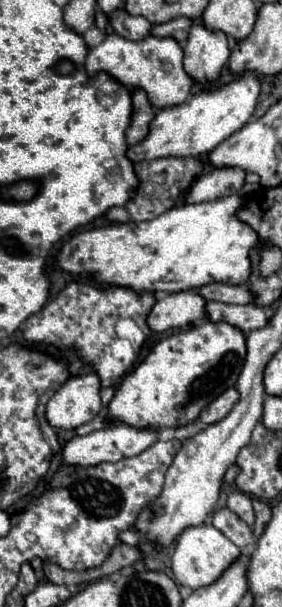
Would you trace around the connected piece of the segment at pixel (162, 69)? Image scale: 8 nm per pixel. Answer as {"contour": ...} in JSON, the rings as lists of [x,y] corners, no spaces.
{"contour":[[[108,34],[102,44],[88,52],[84,68],[88,76],[106,72],[128,88],[142,88],[156,110],[182,104],[182,100],[188,98],[192,86],[192,78],[182,68],[182,48],[172,38],[148,36],[140,42],[130,42],[118,34]]]}

